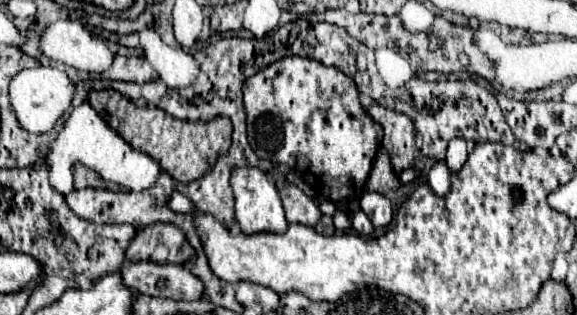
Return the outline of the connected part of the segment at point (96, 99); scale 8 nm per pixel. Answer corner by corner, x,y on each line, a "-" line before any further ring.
90,90
88,102
134,150
154,158
162,166
162,172
170,174
178,182
198,180
208,170
212,170
216,158
226,154
230,148
232,122
226,116
216,116
208,122
178,120
156,106
134,106
116,90

